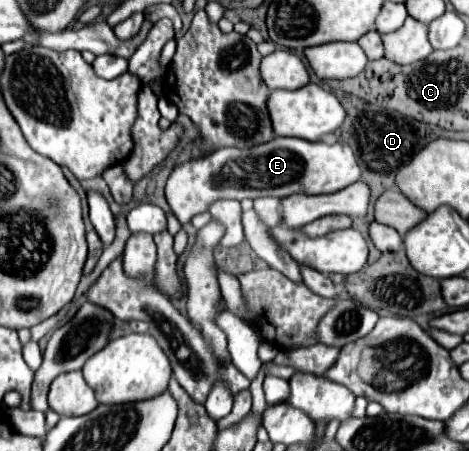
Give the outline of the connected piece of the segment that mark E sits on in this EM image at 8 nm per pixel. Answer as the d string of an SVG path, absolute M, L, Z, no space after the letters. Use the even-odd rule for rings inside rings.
M274 137L270 143L252 149L226 147L174 167L166 183L166 199L179 222L188 225L195 215L206 211L216 199L228 197L242 201L244 197L288 197L294 193L322 195L336 193L358 179L360 167L348 145L328 145L322 141L312 143L298 137Z

